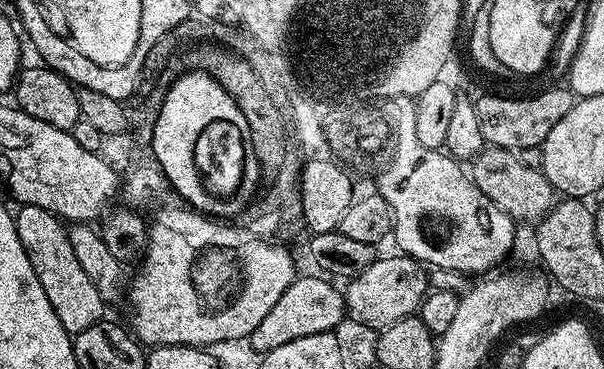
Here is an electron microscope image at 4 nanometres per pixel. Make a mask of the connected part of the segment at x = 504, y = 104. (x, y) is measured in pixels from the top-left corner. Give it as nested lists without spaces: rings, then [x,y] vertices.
[[[570,86],[551,87],[540,95],[531,95],[528,99],[506,99],[503,95],[483,95],[475,99],[477,121],[481,121],[481,133],[484,144],[492,148],[503,148],[514,153],[530,146],[542,148],[549,129],[573,109],[577,96]]]

